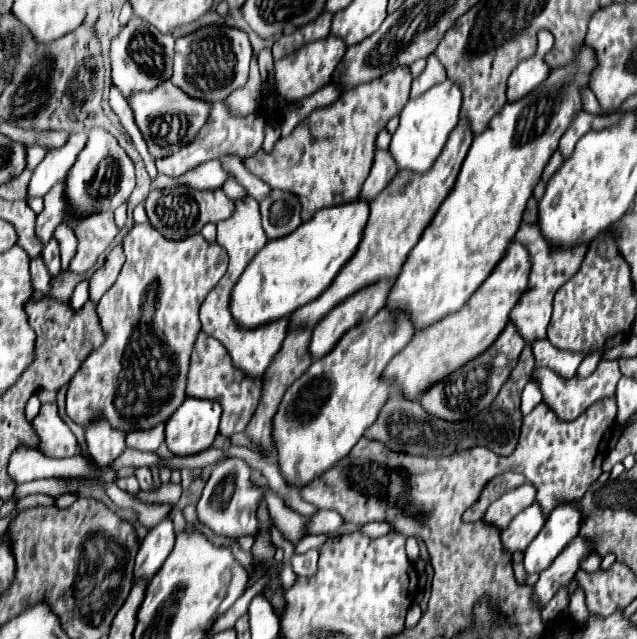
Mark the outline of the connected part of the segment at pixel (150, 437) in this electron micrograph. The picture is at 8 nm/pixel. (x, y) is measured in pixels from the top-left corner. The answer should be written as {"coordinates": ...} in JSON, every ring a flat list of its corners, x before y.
{"coordinates":[[156,425,150,431,132,431,130,435,126,435,126,445,130,449,146,453,156,453,162,441,164,441,164,425]]}

